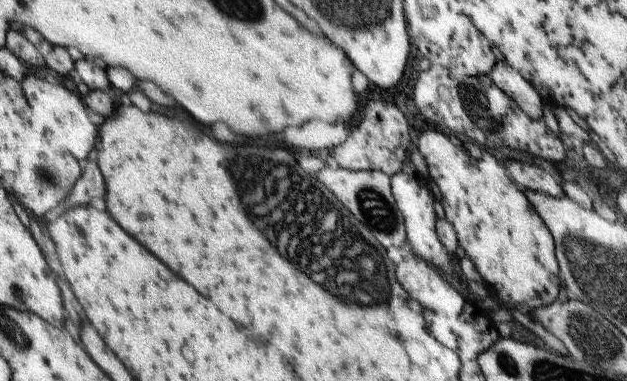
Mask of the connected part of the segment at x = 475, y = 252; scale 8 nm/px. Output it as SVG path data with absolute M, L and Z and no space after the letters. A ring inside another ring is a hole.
M439 130L422 133L418 149L426 160L429 178L436 183L442 193L441 205L446 219L452 223L456 231L458 246L464 249L465 257L474 264L490 292L498 296L498 302L521 311L538 309L540 305L548 306L548 303L552 303L556 299L562 281L560 281L561 275L558 275L558 261L554 257L551 232L526 198L525 192L510 180L505 165L497 161L487 149L483 149L481 159L474 159L462 146L456 147L447 133ZM532 259L536 259L536 267L538 267L534 285L536 291L540 293L536 295L532 295L534 289L530 289Z

